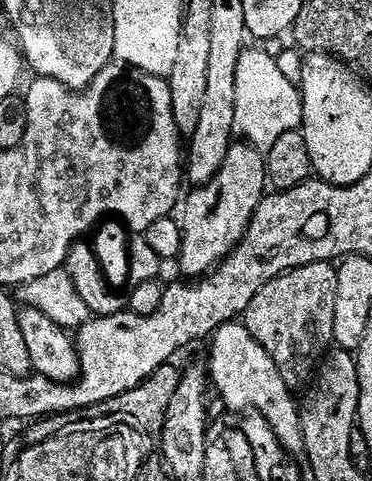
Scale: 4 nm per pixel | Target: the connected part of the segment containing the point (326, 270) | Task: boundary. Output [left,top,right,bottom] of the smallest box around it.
[245,261,338,386]

